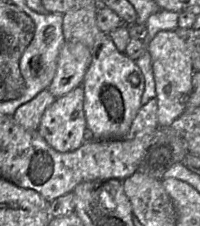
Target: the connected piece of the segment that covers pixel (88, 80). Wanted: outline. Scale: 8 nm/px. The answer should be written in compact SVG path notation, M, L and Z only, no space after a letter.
M103 35L98 46L92 48L92 61L81 87L89 139L124 139L143 105L144 79L135 61L120 52L108 35Z

